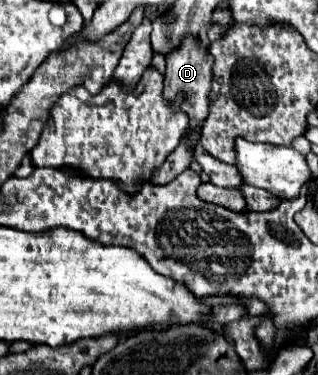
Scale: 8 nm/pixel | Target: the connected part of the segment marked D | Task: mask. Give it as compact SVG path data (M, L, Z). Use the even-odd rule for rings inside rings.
M187 36L185 42L181 44L181 48L175 50L167 58L167 74L165 74L163 96L167 96L167 100L175 100L177 94L183 94L181 108L189 116L187 130L199 128L201 122L205 122L205 118L209 116L209 104L211 104L211 98L209 98L209 92L211 92L211 66L213 66L211 56L207 56L207 50L201 46L201 42L191 38L191 36Z

